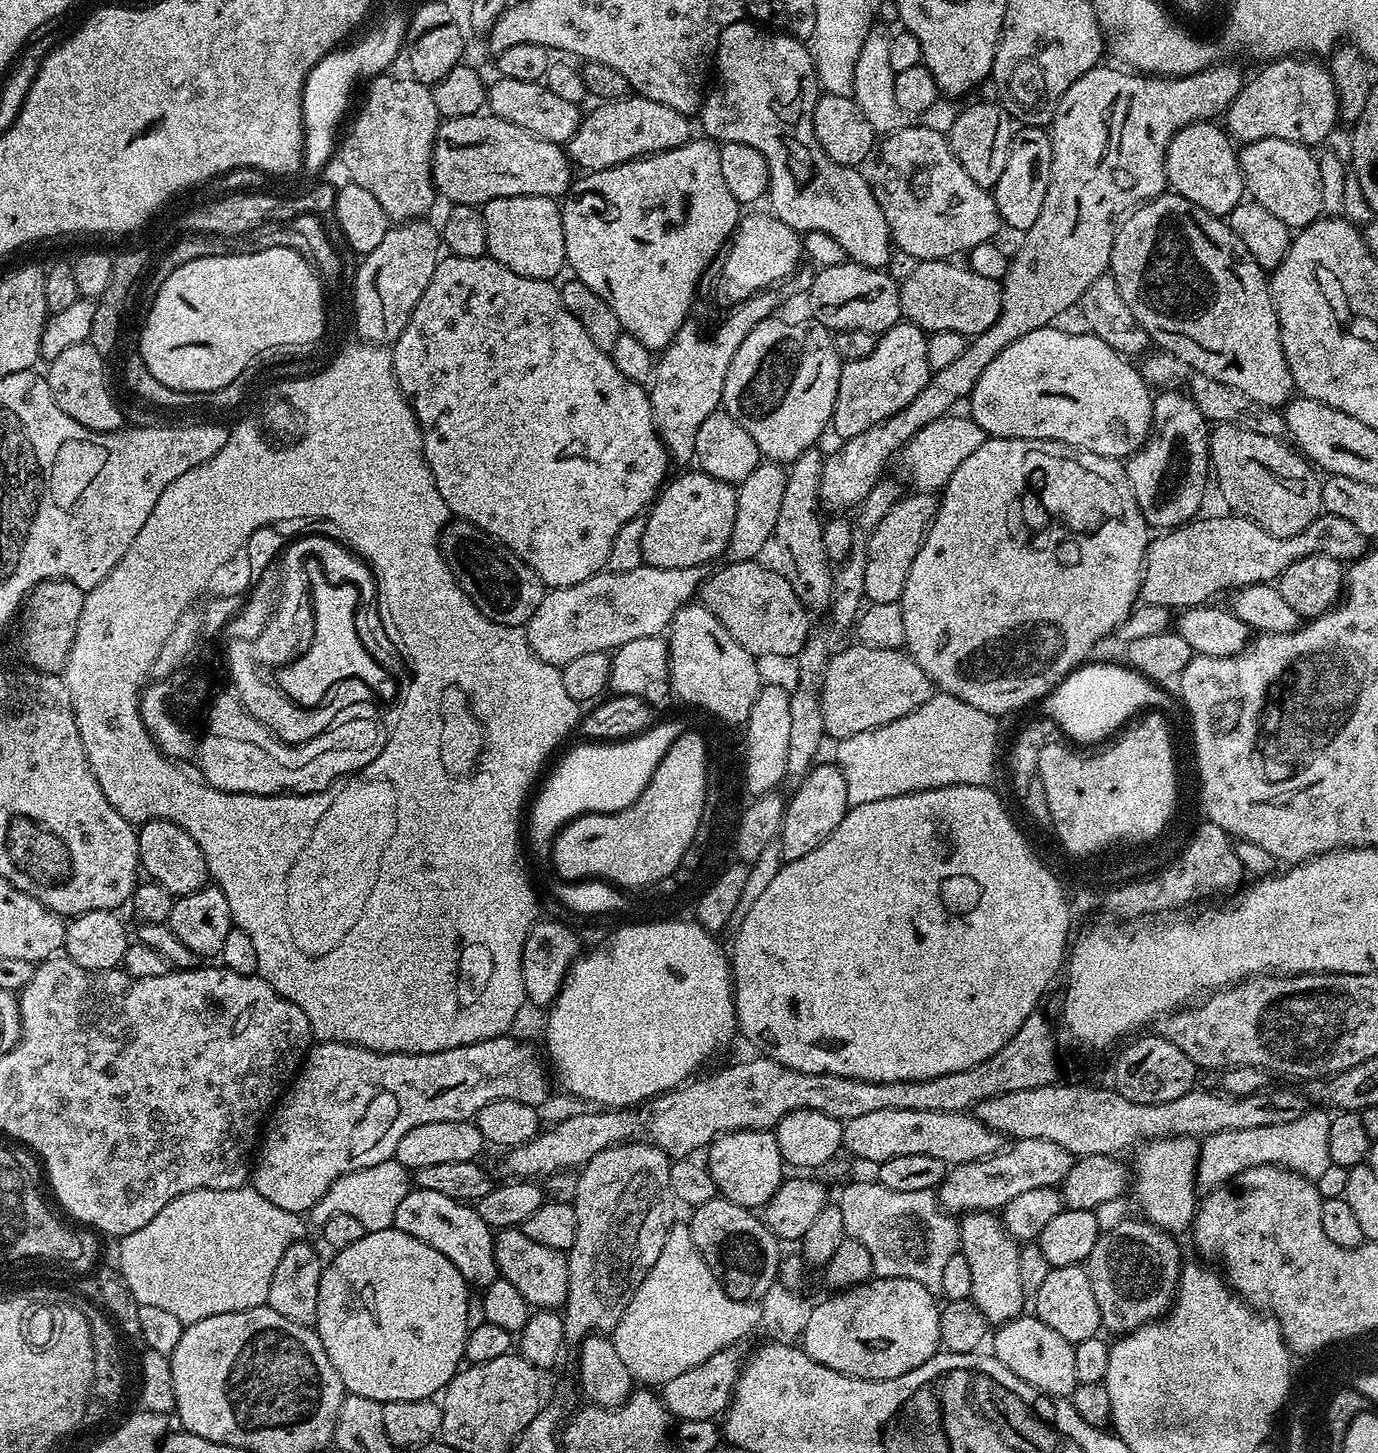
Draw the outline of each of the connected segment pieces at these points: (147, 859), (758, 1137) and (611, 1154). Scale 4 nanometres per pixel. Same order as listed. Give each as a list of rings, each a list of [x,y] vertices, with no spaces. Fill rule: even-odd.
[[[147,820],[138,828],[138,850],[143,875],[151,883],[161,884],[173,898],[209,887],[206,858],[202,850],[198,850],[198,842],[194,842],[194,838],[190,838],[182,826],[169,820]]]
[[[775,1131],[728,1132],[706,1149],[706,1167],[723,1199],[749,1210],[763,1209],[786,1178],[786,1165],[778,1150]]]
[[[637,1142],[614,1144],[611,1148],[602,1150],[589,1164],[579,1169],[578,1175],[574,1180],[574,1207],[576,1217],[578,1218],[578,1238],[574,1238],[574,1246],[566,1253],[568,1257],[570,1286],[568,1287],[568,1300],[562,1309],[565,1326],[565,1341],[572,1346],[578,1346],[588,1336],[610,1334],[616,1329],[618,1322],[622,1318],[622,1314],[626,1314],[626,1306],[630,1306],[630,1298],[634,1298],[638,1286],[642,1286],[642,1282],[646,1278],[646,1274],[650,1274],[654,1262],[658,1262],[658,1254],[662,1254],[662,1246],[666,1246],[666,1238],[670,1234],[673,1224],[677,1223],[678,1220],[678,1216],[676,1216],[678,1201],[674,1190],[670,1186],[670,1157],[651,1142],[643,1142],[644,1144],[636,1143]]]

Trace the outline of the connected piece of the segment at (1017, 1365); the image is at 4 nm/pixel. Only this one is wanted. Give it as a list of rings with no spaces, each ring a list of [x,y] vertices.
[[[1021,1314],[1010,1322],[999,1325],[991,1333],[991,1355],[996,1357],[1006,1370],[1014,1370],[1022,1382],[1030,1382],[1037,1392],[1045,1392],[1053,1398],[1068,1398],[1076,1389],[1074,1374],[1074,1346],[1062,1334],[1050,1330],[1035,1314]]]

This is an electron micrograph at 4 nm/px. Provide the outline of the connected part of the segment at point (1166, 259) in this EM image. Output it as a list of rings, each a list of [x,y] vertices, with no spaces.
[[[1171,190],[1165,191],[1164,195],[1156,196],[1152,200],[1147,200],[1140,207],[1133,208],[1127,216],[1119,221],[1114,246],[1110,250],[1108,267],[1110,275],[1118,286],[1118,294],[1122,294],[1126,306],[1130,306],[1134,318],[1146,330],[1149,341],[1157,349],[1169,352],[1171,356],[1176,357],[1181,365],[1189,364],[1187,367],[1193,372],[1201,372],[1212,380],[1226,382],[1226,386],[1234,386],[1234,390],[1238,390],[1242,395],[1248,396],[1251,400],[1261,403],[1263,406],[1280,410],[1289,400],[1293,399],[1296,383],[1290,374],[1286,354],[1282,350],[1280,323],[1276,313],[1276,301],[1272,298],[1269,277],[1266,275],[1265,269],[1260,268],[1258,262],[1254,262],[1254,258],[1250,255],[1250,250],[1246,250],[1242,238],[1238,238],[1238,234],[1234,234],[1232,227],[1221,217],[1202,210],[1202,206],[1194,206],[1194,202],[1176,195]]]

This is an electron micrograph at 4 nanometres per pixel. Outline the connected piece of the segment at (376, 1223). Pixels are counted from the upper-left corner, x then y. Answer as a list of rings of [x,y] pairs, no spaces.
[[[390,1159],[385,1164],[363,1168],[335,1180],[330,1190],[326,1190],[323,1198],[312,1208],[310,1219],[316,1223],[316,1226],[321,1226],[332,1215],[350,1214],[351,1217],[358,1218],[358,1221],[362,1222],[366,1232],[386,1230],[393,1227],[394,1214],[402,1198],[406,1198],[408,1191],[410,1191],[409,1169],[397,1164],[395,1159]]]

